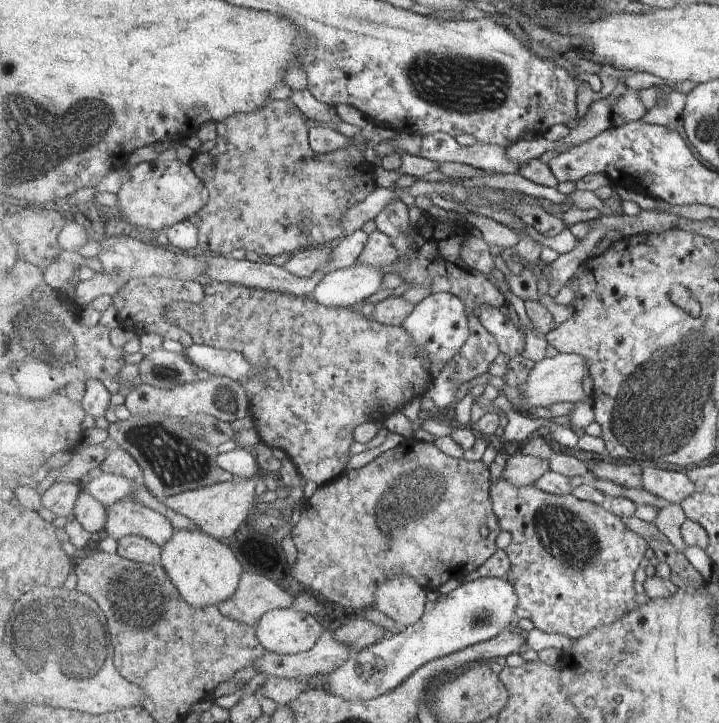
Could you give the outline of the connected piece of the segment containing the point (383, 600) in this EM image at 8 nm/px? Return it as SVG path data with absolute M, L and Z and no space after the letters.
M396 575L376 592L374 608L402 628L417 624L426 611L427 590L409 575Z

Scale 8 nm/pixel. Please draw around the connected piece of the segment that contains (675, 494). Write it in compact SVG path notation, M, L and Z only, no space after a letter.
M645 467L642 488L670 503L681 503L696 491L695 483L687 473Z

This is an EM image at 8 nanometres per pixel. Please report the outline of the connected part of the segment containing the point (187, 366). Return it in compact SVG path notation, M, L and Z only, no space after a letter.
M163 347L147 355L139 364L139 377L142 382L160 389L171 390L193 382L197 380L197 371L197 366L185 351L169 352Z

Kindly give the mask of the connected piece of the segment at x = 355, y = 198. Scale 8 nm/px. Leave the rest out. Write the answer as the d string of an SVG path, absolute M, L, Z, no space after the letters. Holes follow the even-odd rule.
M270 99L264 107L261 107L257 111L252 113L237 113L236 115L230 116L221 122L216 123L217 128L217 137L215 138L215 146L206 152L198 152L194 159L191 161L192 169L197 173L197 176L200 176L200 179L208 186L210 190L210 201L197 213L192 216L190 219L193 224L197 225L199 229L199 249L208 252L217 252L219 255L229 257L235 250L245 250L246 252L255 252L258 255L265 256L269 255L277 256L277 254L295 254L299 250L305 250L307 246L316 246L322 245L323 242L327 240L335 240L335 238L341 238L343 236L344 218L346 217L347 211L353 206L362 203L364 200L367 200L367 197L370 194L373 194L377 189L377 182L375 182L375 166L367 162L367 158L363 156L363 150L366 148L372 147L371 145L366 145L365 147L358 146L357 144L348 145L345 148L337 149L331 153L317 153L312 149L309 140L309 130L307 128L307 117L301 113L301 110L297 108L296 104L290 99L287 100L277 100ZM277 216L291 216L291 220L299 220L295 216L307 216L303 218L301 222L297 224L289 224L285 228L285 234L277 234L273 226L273 218L277 220Z

